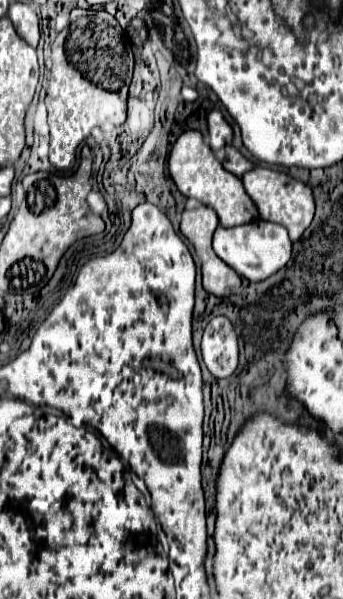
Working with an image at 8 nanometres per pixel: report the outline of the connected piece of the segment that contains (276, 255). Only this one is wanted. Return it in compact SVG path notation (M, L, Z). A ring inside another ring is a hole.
M256 219L252 223L240 225L240 227L218 227L214 231L214 241L212 247L216 251L216 255L230 265L236 273L240 273L242 277L246 277L248 281L264 281L270 275L274 275L276 271L280 271L288 259L292 257L292 241L288 237L286 227L278 225L278 223L270 223L264 219Z

